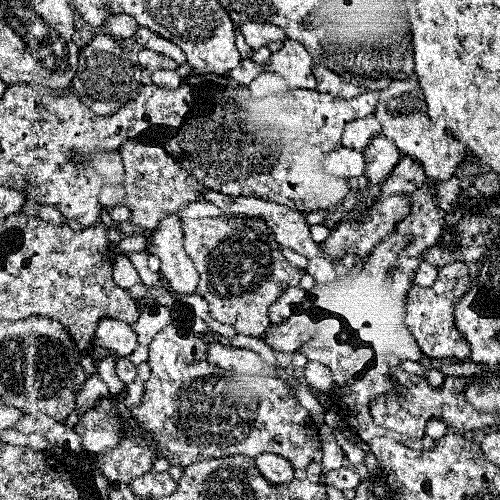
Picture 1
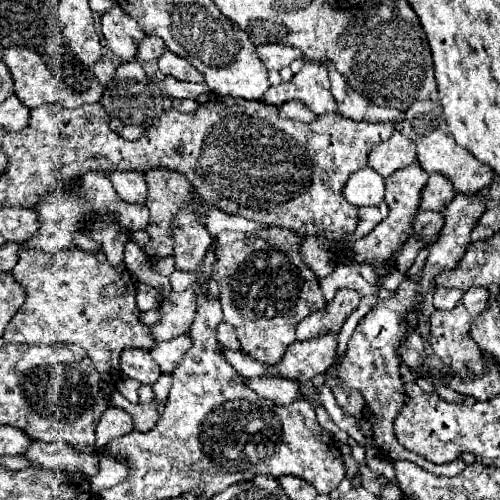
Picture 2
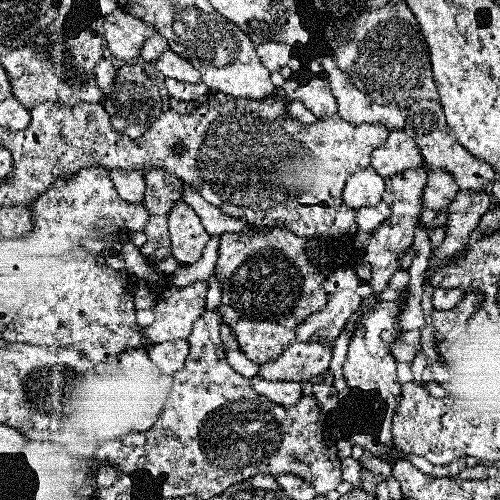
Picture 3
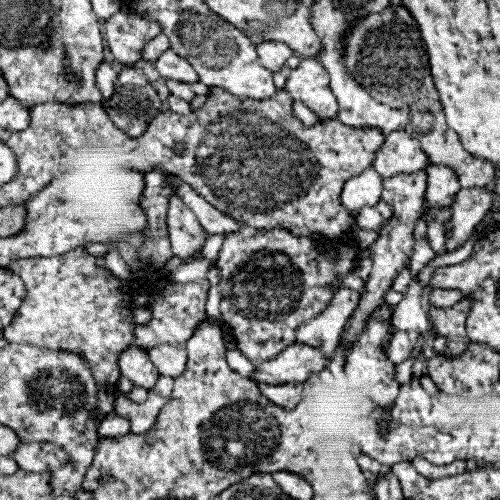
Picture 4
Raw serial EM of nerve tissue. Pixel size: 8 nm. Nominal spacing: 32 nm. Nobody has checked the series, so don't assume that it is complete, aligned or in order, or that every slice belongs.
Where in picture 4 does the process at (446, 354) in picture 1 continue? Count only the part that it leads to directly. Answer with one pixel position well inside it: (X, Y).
(451, 324)

